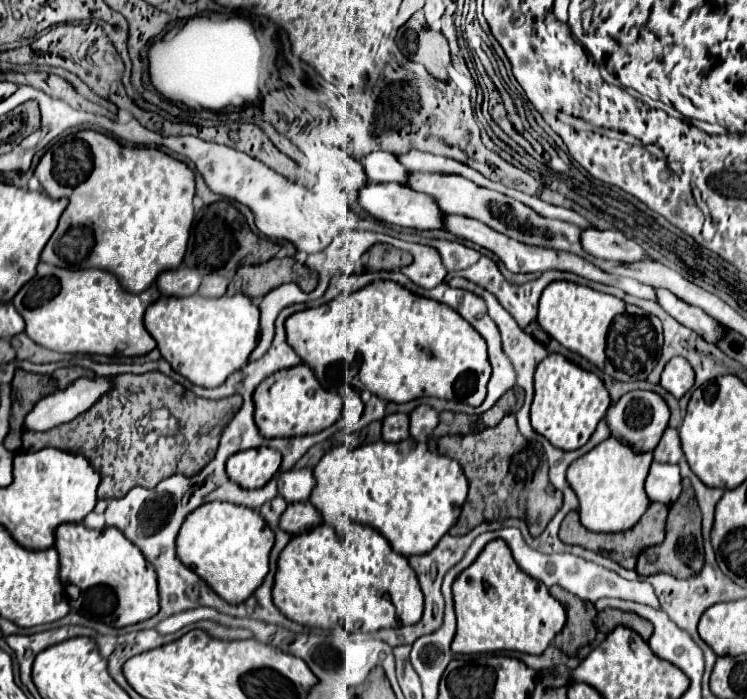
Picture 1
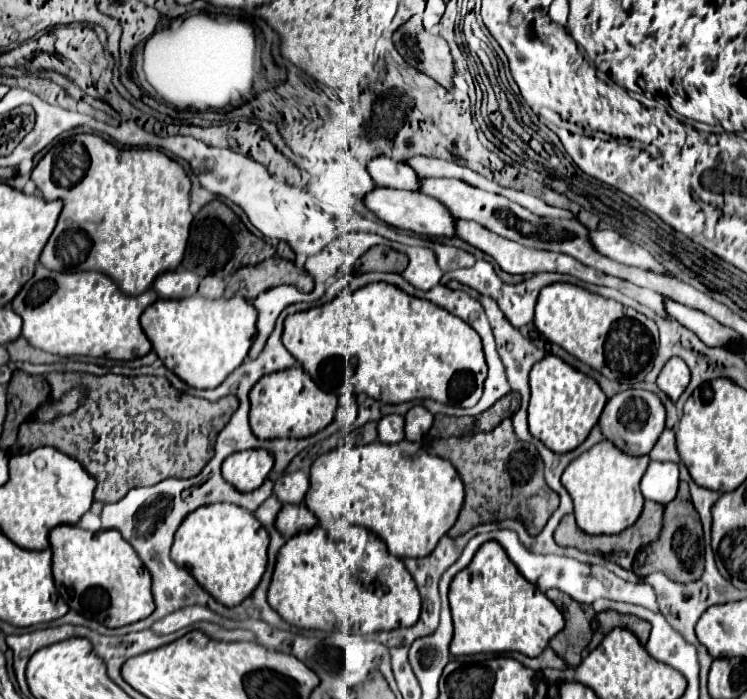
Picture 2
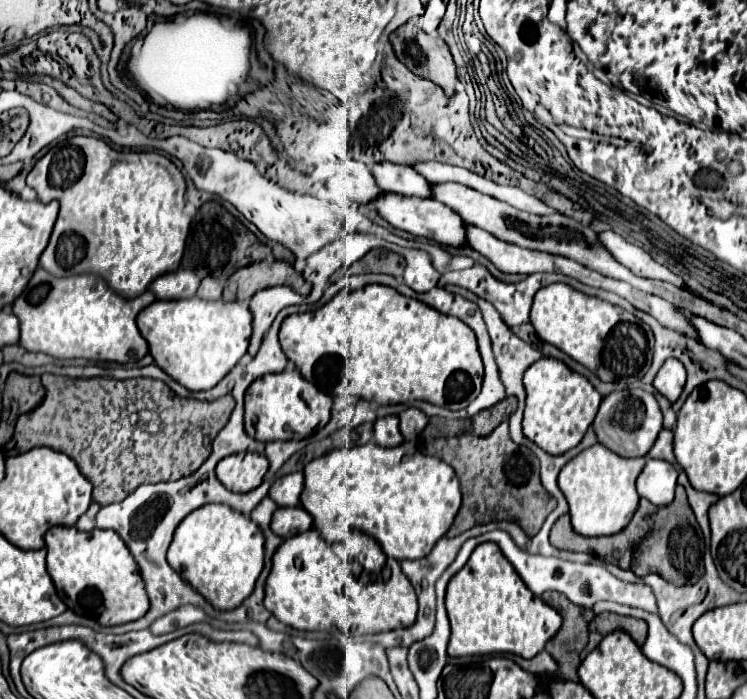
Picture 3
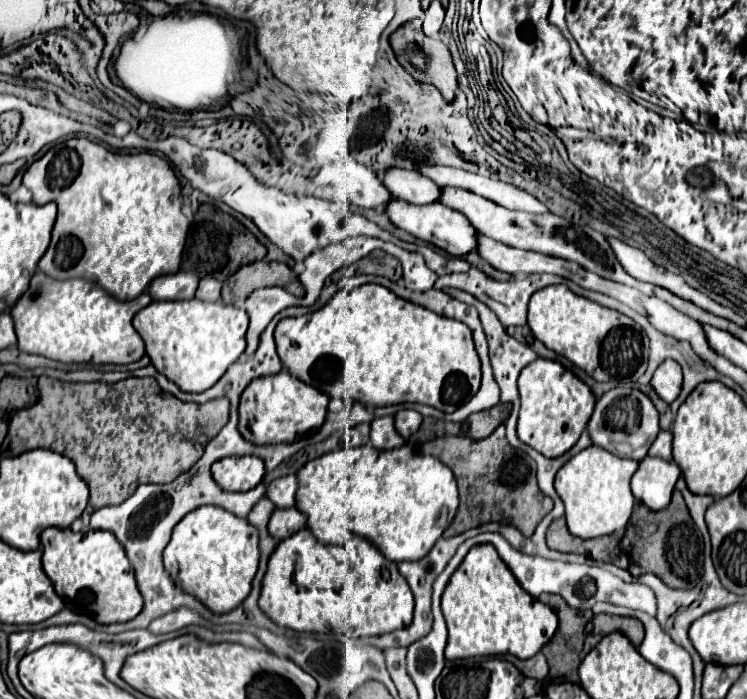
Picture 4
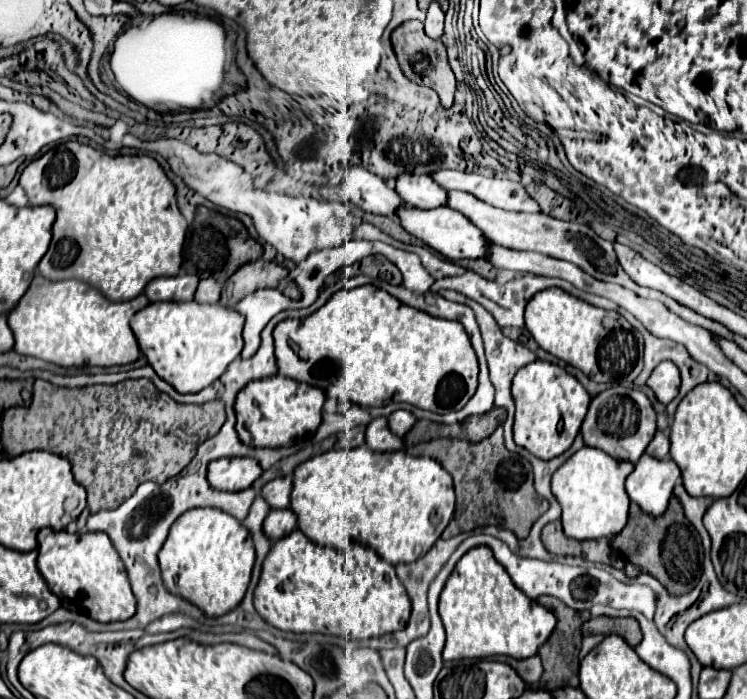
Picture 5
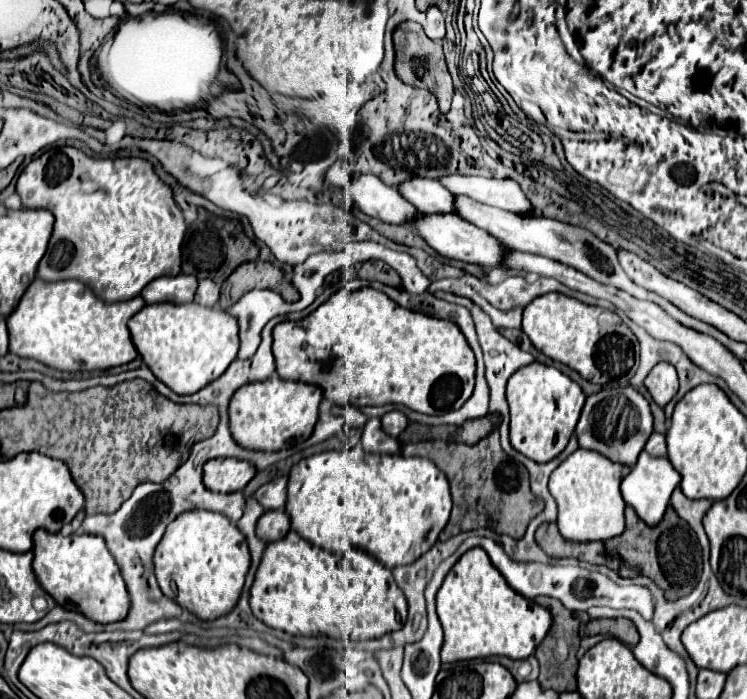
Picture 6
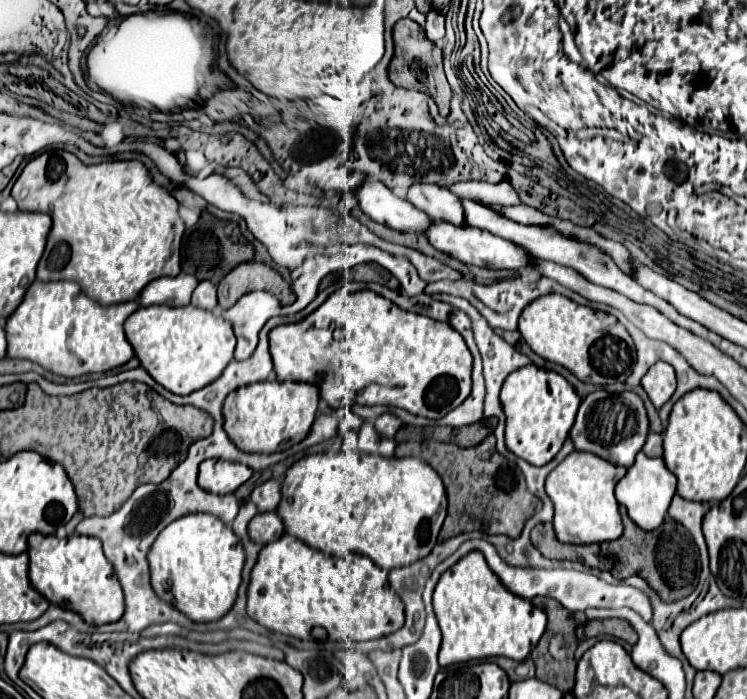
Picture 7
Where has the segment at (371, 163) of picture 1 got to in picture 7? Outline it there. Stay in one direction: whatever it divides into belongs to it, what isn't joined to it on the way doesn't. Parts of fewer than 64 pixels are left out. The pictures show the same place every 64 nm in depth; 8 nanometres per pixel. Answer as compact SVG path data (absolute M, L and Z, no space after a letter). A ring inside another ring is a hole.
M412 184L406 198L432 220L446 220L460 226L464 224L460 198L452 196L448 188L440 188L438 184Z

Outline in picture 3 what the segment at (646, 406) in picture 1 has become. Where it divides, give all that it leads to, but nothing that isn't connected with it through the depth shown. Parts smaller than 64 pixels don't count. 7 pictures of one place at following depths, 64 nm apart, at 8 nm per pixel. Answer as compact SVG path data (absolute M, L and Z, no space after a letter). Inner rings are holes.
M632 388L632 390L618 390L608 394L598 410L598 416L594 420L594 430L596 436L602 444L606 444L612 452L624 456L624 458L634 458L634 456L646 456L652 444L656 442L658 432L662 430L662 410L656 402L656 398L642 390L642 388Z

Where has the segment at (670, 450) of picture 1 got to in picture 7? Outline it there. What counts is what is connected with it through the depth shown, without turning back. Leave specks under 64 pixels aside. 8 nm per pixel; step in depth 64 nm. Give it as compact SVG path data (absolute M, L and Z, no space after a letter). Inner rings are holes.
M650 432L650 434L648 434L648 440L646 440L644 448L642 448L642 452L644 452L646 456L652 456L652 458L662 456L662 452L664 452L664 448L662 448L662 436L656 434L656 432Z

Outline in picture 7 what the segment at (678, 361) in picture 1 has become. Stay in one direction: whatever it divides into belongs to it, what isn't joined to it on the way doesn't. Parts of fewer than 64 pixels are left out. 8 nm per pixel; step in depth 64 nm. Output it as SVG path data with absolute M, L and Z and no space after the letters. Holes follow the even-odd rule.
M656 362L642 378L642 388L646 390L652 404L656 408L662 408L676 390L676 374L672 372L672 366Z

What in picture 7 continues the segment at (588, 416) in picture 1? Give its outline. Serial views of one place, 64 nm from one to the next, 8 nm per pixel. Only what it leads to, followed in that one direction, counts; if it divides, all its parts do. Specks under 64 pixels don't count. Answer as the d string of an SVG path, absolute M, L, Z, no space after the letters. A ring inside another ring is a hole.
M534 364L512 372L504 380L500 400L506 412L508 450L534 466L544 466L558 454L570 434L580 406L580 396L564 376L554 370L538 368Z

